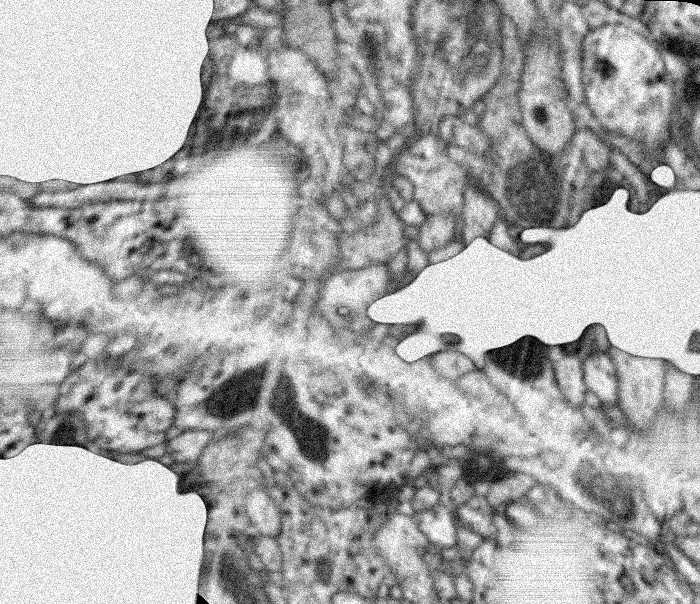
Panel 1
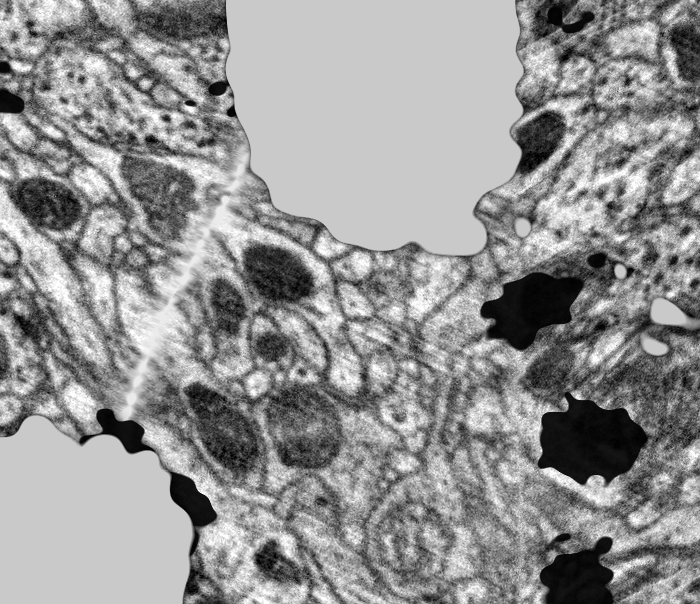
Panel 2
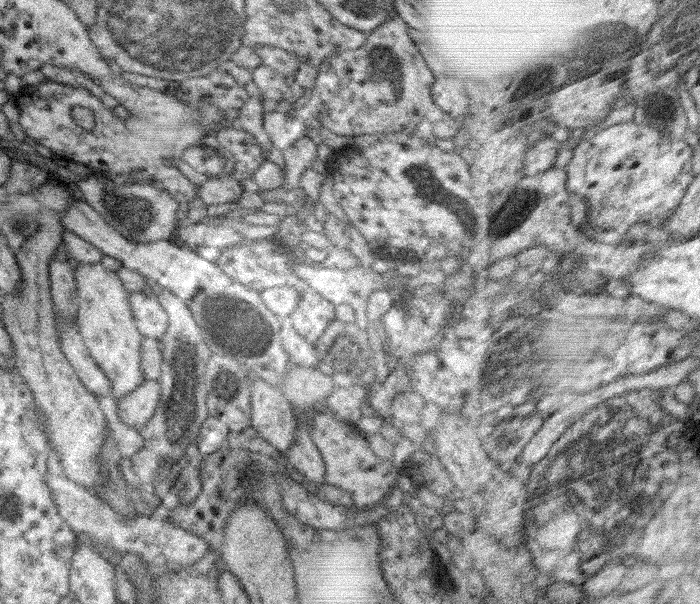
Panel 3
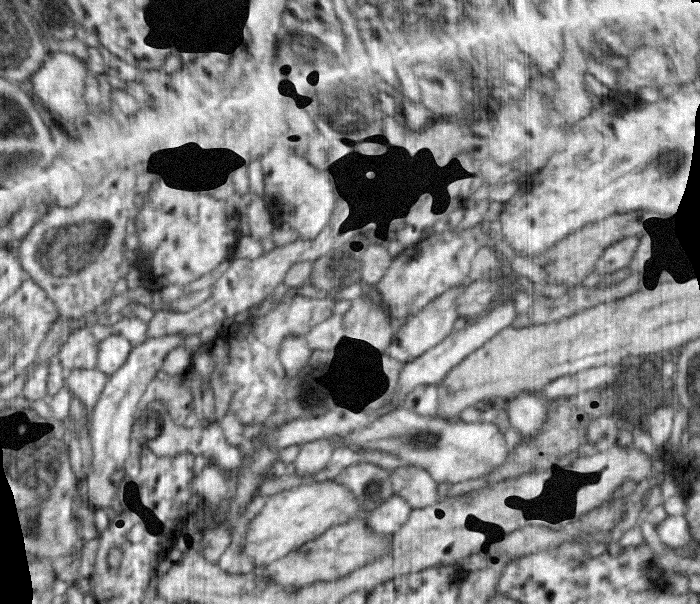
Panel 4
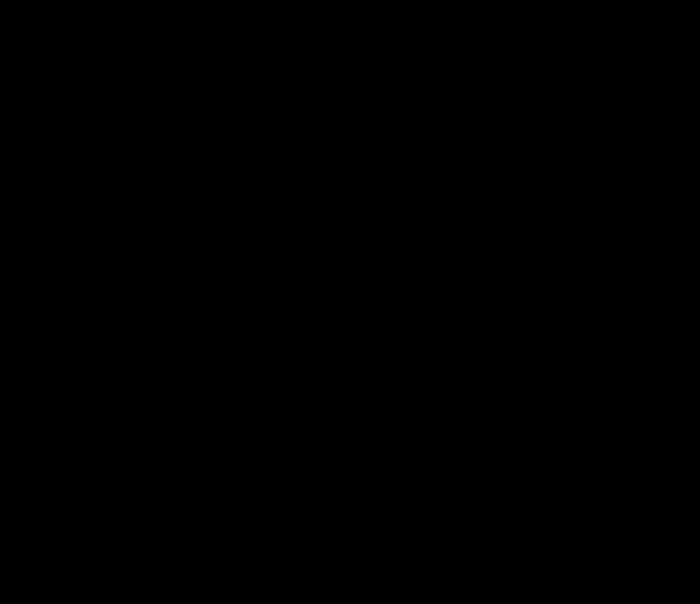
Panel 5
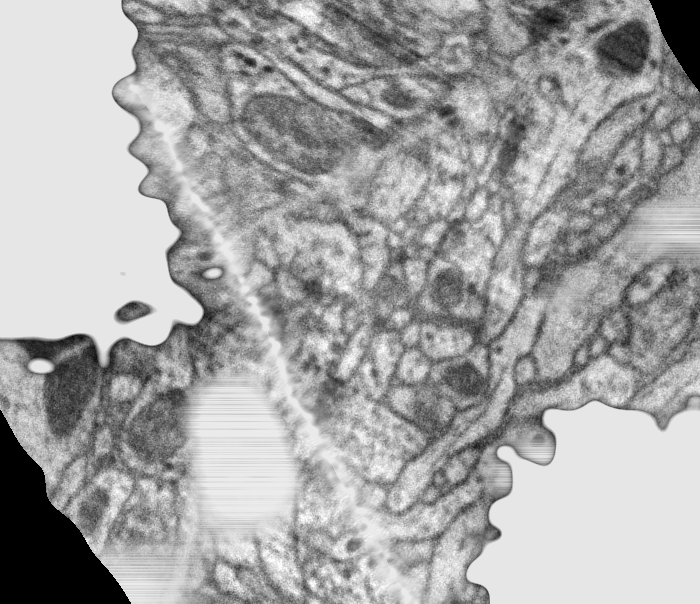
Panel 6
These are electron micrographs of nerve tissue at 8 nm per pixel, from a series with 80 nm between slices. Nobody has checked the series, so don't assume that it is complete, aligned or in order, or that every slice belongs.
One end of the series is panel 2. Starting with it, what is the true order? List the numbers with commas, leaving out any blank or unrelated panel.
2, 1, 3, 4, 6

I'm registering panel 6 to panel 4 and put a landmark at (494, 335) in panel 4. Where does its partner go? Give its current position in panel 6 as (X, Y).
(558, 278)

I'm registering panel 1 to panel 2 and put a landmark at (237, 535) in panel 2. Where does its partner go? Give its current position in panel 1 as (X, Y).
(630, 107)

